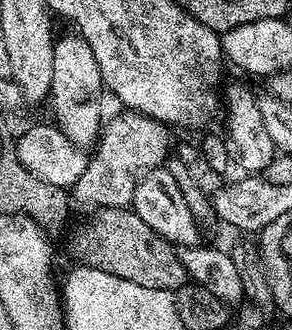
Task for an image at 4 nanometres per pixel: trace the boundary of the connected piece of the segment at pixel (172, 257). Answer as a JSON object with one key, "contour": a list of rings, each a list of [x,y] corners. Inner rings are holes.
{"contour":[[[130,208],[101,210],[95,218],[96,223],[86,227],[72,246],[72,254],[79,265],[110,272],[110,276],[130,280],[130,284],[142,284],[142,288],[175,292],[189,285],[186,268],[172,243],[158,236],[158,232],[154,232],[154,228]]]}

